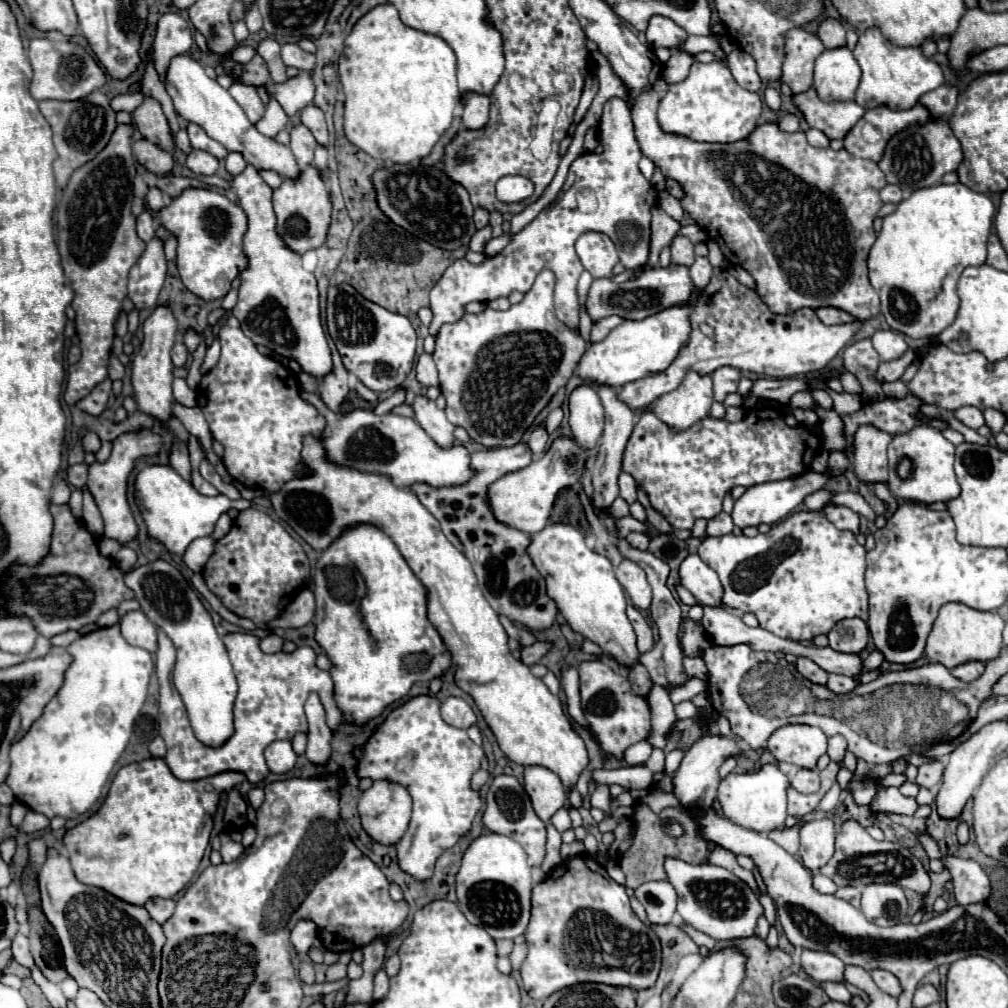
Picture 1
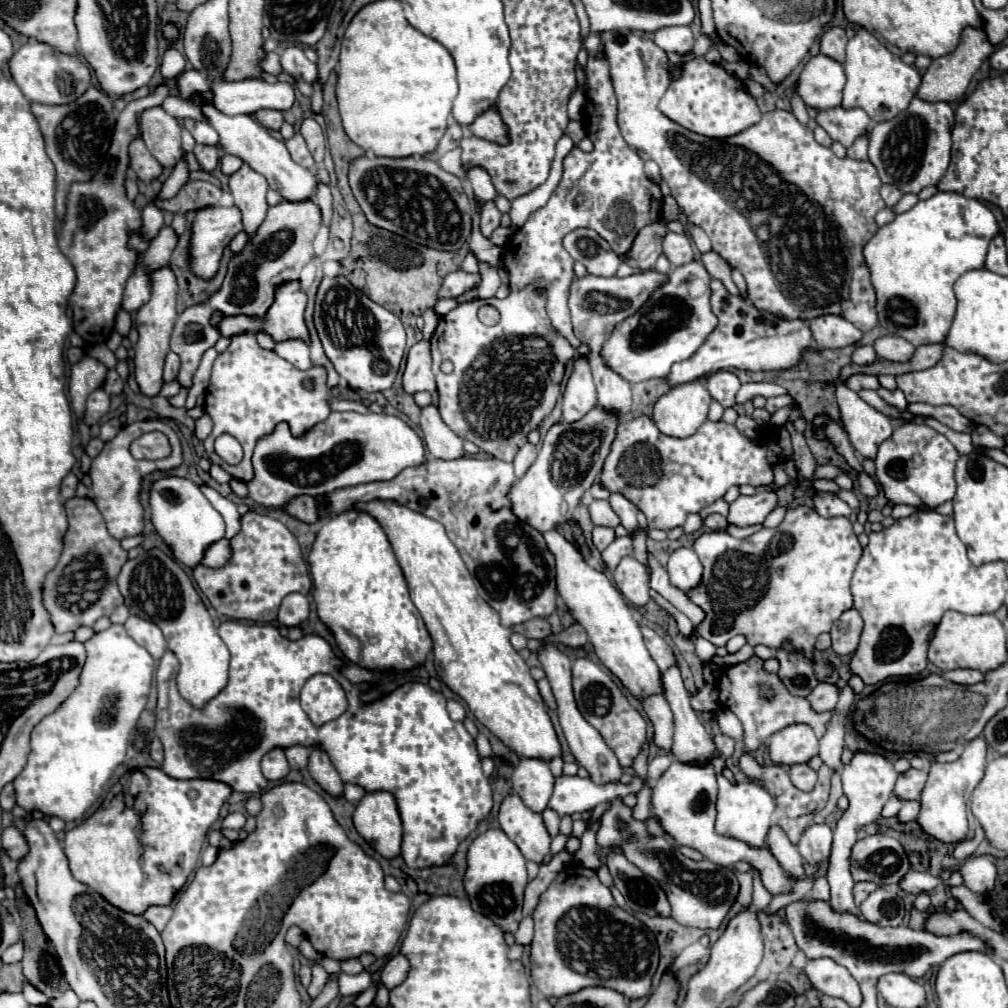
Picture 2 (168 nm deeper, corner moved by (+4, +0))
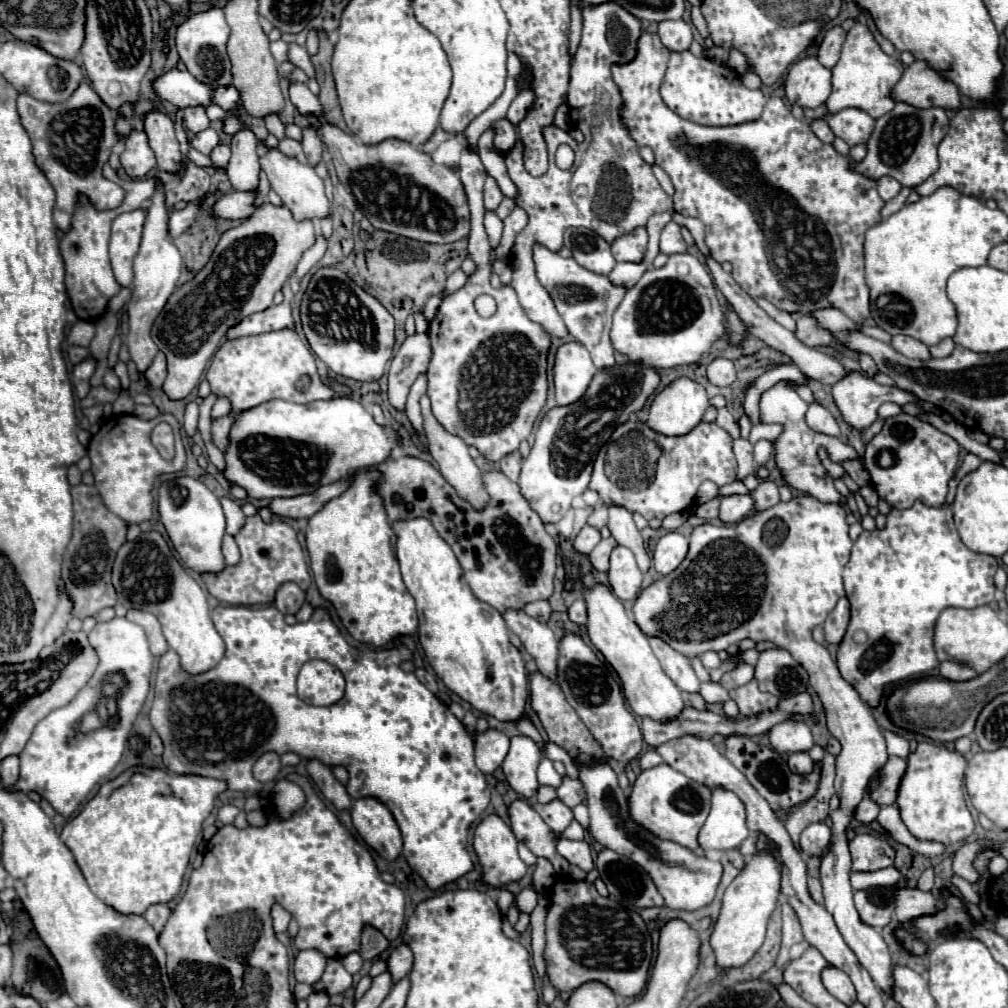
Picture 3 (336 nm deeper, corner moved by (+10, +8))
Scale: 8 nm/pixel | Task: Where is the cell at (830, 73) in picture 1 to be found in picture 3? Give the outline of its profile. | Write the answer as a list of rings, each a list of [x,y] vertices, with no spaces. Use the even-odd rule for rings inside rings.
[[[815,56],[795,62],[785,80],[785,96],[789,104],[801,108],[817,108],[831,94],[831,70],[819,64]]]

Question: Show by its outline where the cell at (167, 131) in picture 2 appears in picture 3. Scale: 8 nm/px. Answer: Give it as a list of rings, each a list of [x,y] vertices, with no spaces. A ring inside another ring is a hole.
[[[149,112],[145,118],[145,134],[157,156],[157,168],[175,174],[183,168],[183,154],[179,150],[174,121],[161,112]]]

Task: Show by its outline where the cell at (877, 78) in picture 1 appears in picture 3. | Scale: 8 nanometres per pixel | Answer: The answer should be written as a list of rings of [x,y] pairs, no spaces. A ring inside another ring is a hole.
[[[857,22],[851,32],[847,34],[847,40],[843,44],[841,50],[841,58],[835,64],[835,68],[831,70],[831,96],[827,98],[827,110],[829,114],[841,112],[845,108],[859,108],[863,112],[867,112],[873,118],[881,118],[885,112],[891,112],[895,102],[889,98],[889,92],[893,88],[893,84],[897,84],[897,80],[903,74],[903,64],[901,60],[887,56],[879,44],[875,42],[873,34],[869,32],[865,22]]]

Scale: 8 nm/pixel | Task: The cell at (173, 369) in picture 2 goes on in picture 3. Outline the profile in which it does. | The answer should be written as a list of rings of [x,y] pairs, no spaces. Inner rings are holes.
[[[157,352],[155,360],[153,360],[151,366],[143,372],[143,376],[145,376],[149,388],[153,388],[153,390],[155,390],[155,388],[161,388],[165,376],[167,376],[167,364],[165,364],[165,354],[163,354],[163,352]]]

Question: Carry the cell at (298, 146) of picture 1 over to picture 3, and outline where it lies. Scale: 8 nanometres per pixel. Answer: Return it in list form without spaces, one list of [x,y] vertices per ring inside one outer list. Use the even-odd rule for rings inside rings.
[[[285,138],[285,140],[281,140],[279,142],[279,146],[277,146],[277,150],[279,152],[283,152],[285,156],[289,156],[289,158],[297,158],[299,162],[307,162],[307,158],[305,158],[305,154],[303,154],[303,148],[301,148],[301,142],[297,142],[297,140],[291,140],[291,138]]]

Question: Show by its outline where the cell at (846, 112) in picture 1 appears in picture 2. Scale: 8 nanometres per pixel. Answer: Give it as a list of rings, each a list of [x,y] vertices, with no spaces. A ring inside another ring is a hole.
[[[841,106],[821,110],[817,114],[817,124],[837,142],[841,142],[845,148],[853,144],[853,140],[867,132],[871,118],[861,108],[845,110]]]

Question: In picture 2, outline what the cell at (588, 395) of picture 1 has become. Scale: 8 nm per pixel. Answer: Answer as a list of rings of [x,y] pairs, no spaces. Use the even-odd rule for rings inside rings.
[[[579,358],[563,392],[563,418],[569,424],[577,422],[595,406],[597,406],[597,392],[591,378],[591,368],[587,358]]]

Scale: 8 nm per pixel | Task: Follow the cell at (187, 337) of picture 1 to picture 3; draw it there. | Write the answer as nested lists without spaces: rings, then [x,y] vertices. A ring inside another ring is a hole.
[[[269,202],[257,208],[257,212],[253,212],[239,226],[227,230],[221,236],[209,262],[195,274],[193,280],[185,282],[169,296],[165,308],[161,310],[151,328],[153,342],[167,356],[167,378],[163,384],[163,392],[169,396],[169,400],[181,400],[191,394],[191,390],[201,382],[201,376],[209,366],[213,354],[217,352],[219,342],[227,334],[227,330],[239,324],[243,318],[267,310],[273,304],[275,292],[281,290],[287,276],[293,274],[303,252],[309,250],[313,244],[315,244],[315,228],[311,220],[297,222],[291,216],[289,208],[273,206]]]

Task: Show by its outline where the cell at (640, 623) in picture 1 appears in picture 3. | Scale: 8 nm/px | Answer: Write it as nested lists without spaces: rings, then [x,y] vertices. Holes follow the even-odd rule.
[[[649,638],[649,644],[655,652],[655,656],[659,658],[665,674],[683,690],[683,692],[689,692],[689,694],[695,694],[699,692],[699,678],[695,676],[693,668],[691,668],[691,662],[681,656],[679,652],[673,652],[673,648],[669,648],[669,644],[665,644],[663,640],[657,640],[657,638]]]

